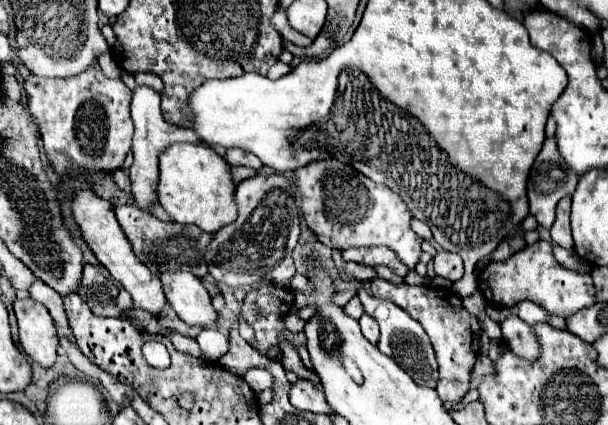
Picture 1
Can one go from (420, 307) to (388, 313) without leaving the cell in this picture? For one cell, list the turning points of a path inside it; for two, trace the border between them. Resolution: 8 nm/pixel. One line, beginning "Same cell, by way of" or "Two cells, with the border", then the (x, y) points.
Two cells, with the border (372, 294), (379, 299), (391, 301), (391, 303), (406, 311), (415, 321), (421, 324), (421, 327), (423, 327), (432, 343), (436, 360)

